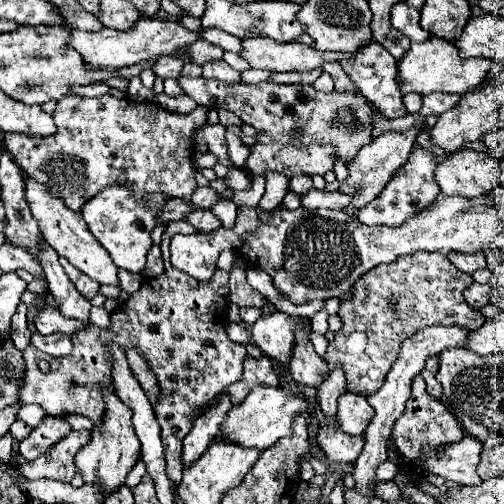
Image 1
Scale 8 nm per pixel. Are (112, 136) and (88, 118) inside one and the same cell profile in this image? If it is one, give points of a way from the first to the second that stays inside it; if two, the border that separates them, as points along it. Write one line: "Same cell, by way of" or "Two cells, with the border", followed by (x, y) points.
Same cell, by way of (99, 128)

